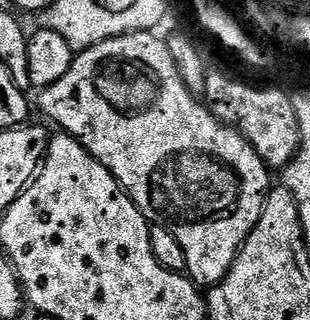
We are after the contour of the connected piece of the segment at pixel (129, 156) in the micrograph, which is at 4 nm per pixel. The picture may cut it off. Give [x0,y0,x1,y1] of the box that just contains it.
[39,30,270,290]

